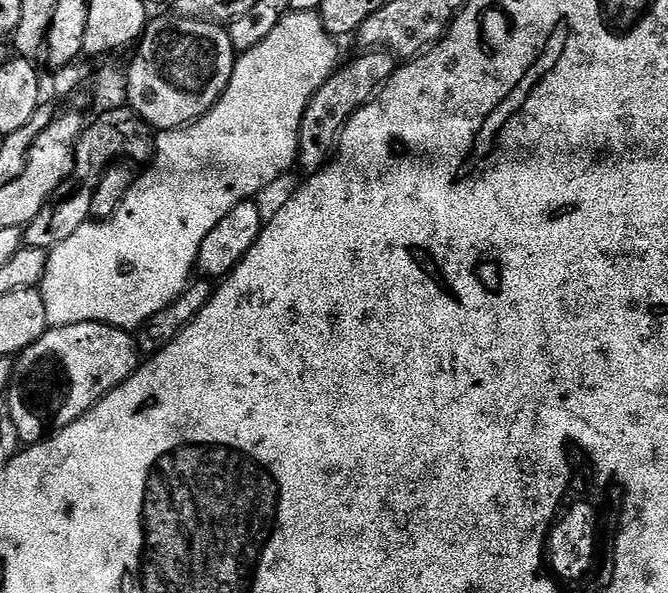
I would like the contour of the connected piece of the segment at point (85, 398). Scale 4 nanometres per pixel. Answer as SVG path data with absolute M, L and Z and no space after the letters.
M98 322L49 327L38 342L15 357L16 369L6 393L21 445L39 444L82 418L103 396L129 380L141 360L131 331Z

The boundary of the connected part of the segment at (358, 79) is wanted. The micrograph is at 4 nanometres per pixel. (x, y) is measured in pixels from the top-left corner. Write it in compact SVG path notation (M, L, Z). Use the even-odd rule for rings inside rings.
M364 50L359 54L361 56L357 60L352 60L345 68L343 65L333 72L328 77L328 81L310 98L306 106L300 127L300 155L298 157L298 168L301 168L304 174L315 174L323 170L329 163L330 157L337 151L340 135L344 133L344 127L350 122L352 115L363 104L369 104L397 70L397 57L390 52Z

